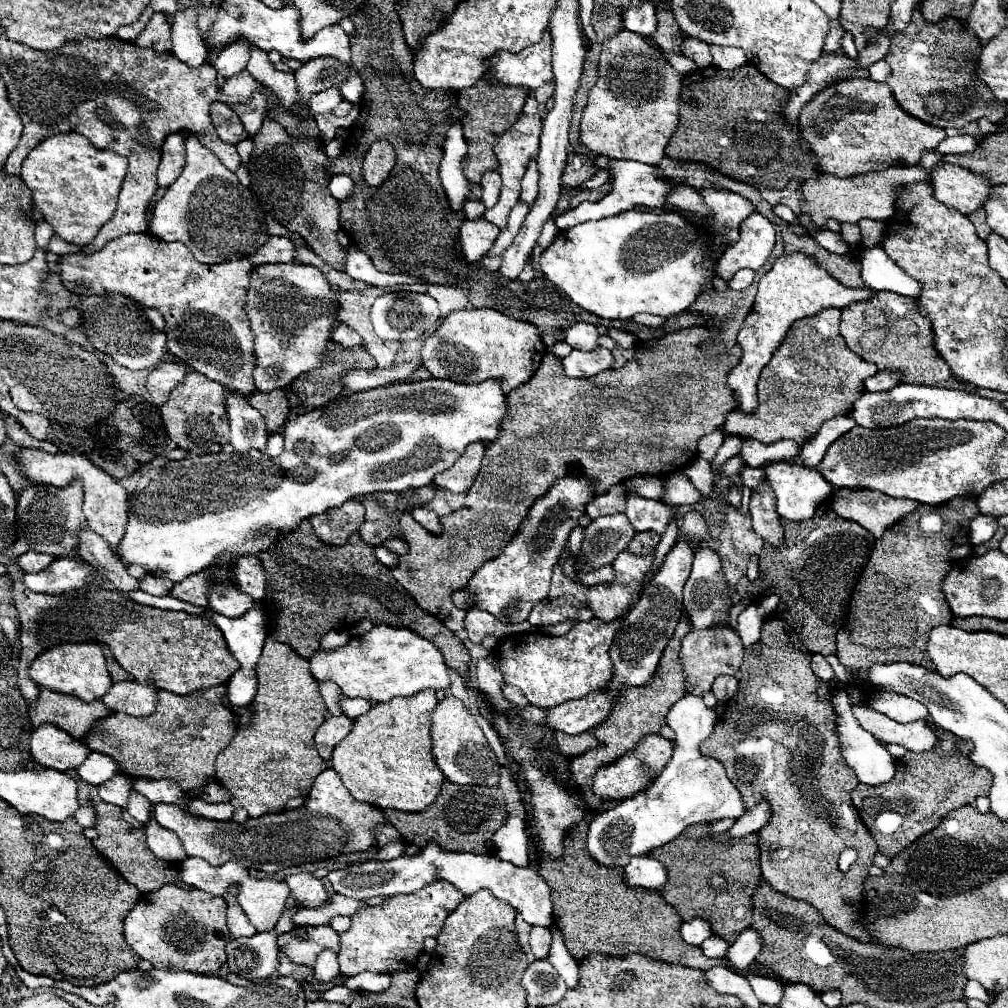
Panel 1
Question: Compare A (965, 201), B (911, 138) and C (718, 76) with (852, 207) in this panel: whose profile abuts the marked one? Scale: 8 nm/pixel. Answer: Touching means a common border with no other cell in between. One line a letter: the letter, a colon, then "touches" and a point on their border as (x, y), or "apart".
A: touches (924, 171)
B: touches (867, 171)
C: touches (812, 178)

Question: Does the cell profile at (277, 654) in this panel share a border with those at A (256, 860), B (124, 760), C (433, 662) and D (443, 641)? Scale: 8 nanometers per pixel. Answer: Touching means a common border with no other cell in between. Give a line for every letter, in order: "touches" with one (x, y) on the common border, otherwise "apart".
A: touches (314, 781)
B: touches (220, 751)
C: touches (310, 670)
D: touches (289, 646)

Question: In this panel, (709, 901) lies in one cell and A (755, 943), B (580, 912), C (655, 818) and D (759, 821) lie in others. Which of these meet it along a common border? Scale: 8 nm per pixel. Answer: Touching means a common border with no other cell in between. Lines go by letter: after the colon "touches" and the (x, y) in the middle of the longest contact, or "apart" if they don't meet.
A: touches (738, 934)
B: touches (671, 905)
C: touches (678, 835)
D: touches (740, 837)

